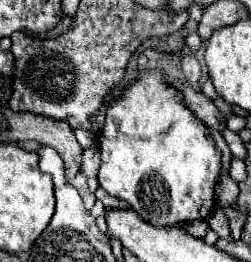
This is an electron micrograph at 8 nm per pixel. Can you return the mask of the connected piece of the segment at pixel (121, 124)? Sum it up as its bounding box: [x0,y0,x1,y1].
[97,72,221,228]

